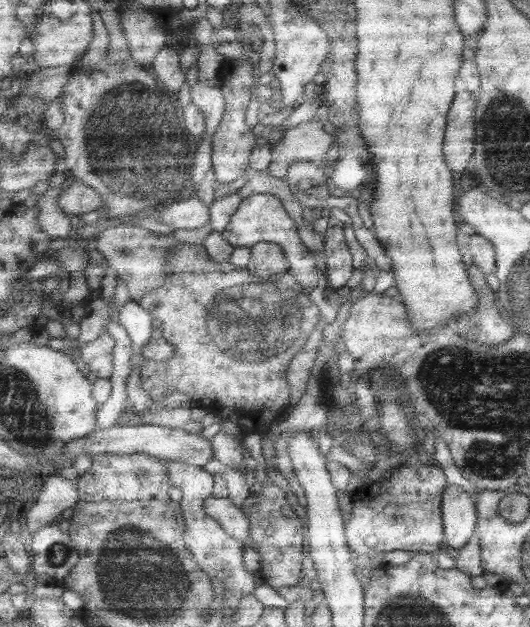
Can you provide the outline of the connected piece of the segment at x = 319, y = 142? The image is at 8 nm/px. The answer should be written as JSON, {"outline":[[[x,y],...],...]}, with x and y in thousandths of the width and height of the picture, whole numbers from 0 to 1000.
{"outline":[[[587,190],[560,203],[542,206],[530,219],[515,225],[515,260],[508,266],[508,279],[519,285],[538,285],[545,270],[560,260],[594,260],[602,263],[606,250],[628,231],[625,215],[609,209],[602,190]]]}

